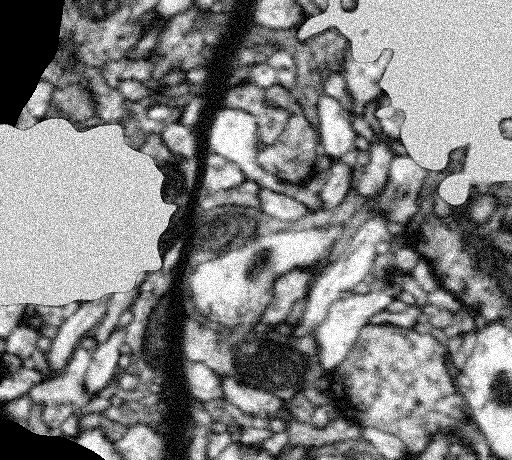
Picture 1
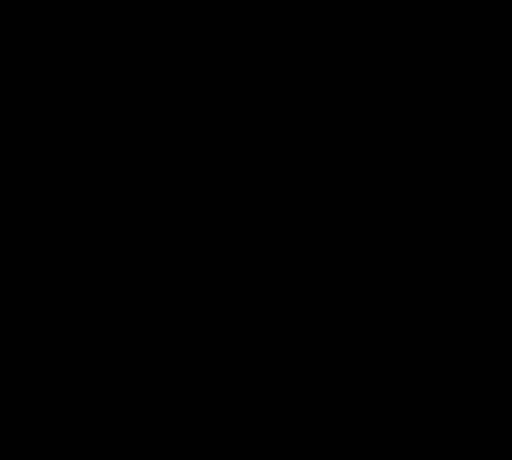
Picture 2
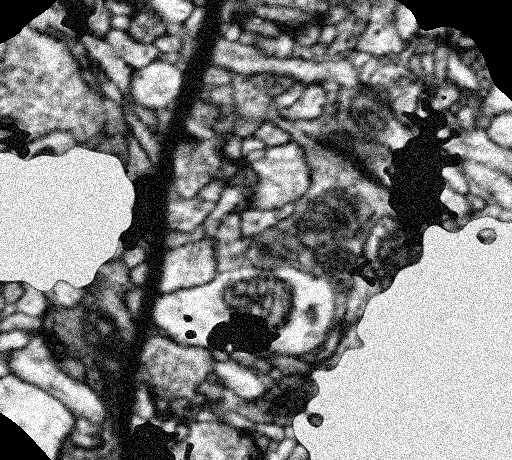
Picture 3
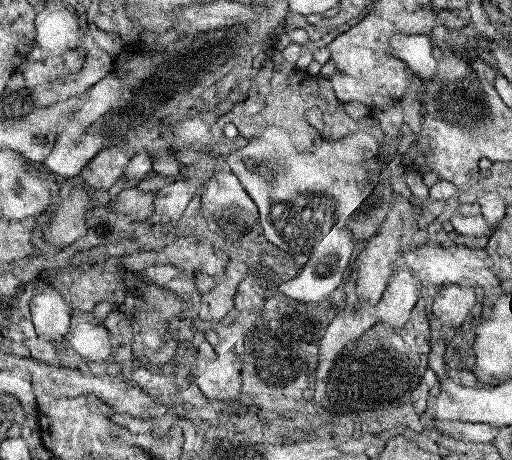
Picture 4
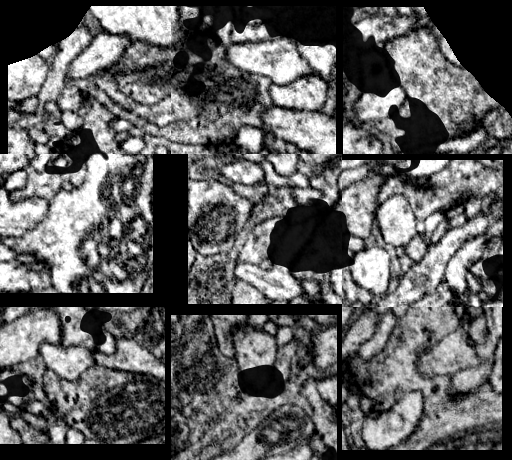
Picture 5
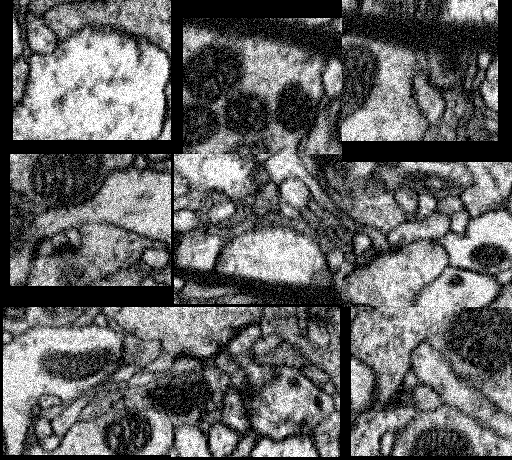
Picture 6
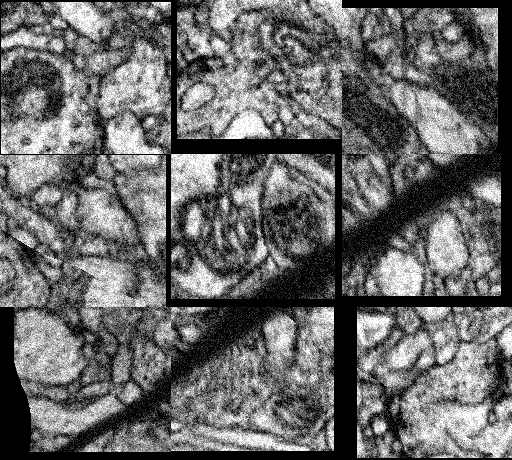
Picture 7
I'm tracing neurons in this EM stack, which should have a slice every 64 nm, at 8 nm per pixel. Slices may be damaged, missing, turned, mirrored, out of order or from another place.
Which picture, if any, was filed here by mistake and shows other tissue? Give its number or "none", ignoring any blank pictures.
6

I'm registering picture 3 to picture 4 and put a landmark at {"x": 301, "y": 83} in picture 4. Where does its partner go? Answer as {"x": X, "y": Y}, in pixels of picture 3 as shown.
{"x": 168, "y": 408}

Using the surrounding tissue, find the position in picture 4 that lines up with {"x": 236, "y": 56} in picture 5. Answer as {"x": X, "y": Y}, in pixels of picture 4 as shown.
{"x": 104, "y": 93}

